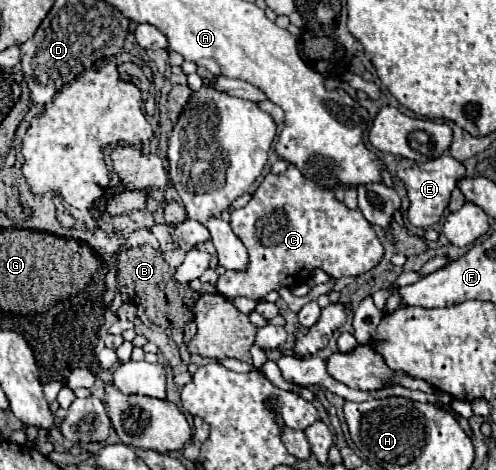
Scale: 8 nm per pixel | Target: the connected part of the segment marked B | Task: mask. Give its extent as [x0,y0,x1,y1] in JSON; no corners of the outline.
[114,244,198,328]

